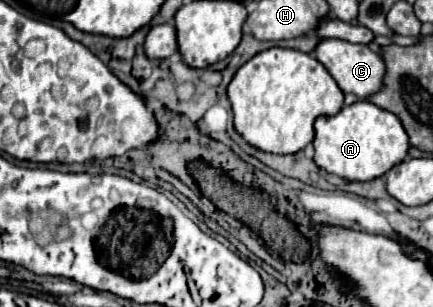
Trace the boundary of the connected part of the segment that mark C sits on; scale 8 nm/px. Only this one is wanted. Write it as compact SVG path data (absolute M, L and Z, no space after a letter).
M325 39L317 45L313 55L333 75L333 79L337 81L337 85L341 87L343 93L353 93L359 99L365 99L365 97L377 93L383 87L385 63L383 63L381 55L373 53L367 45L355 45L355 43L349 43L349 41L343 41L343 39Z

